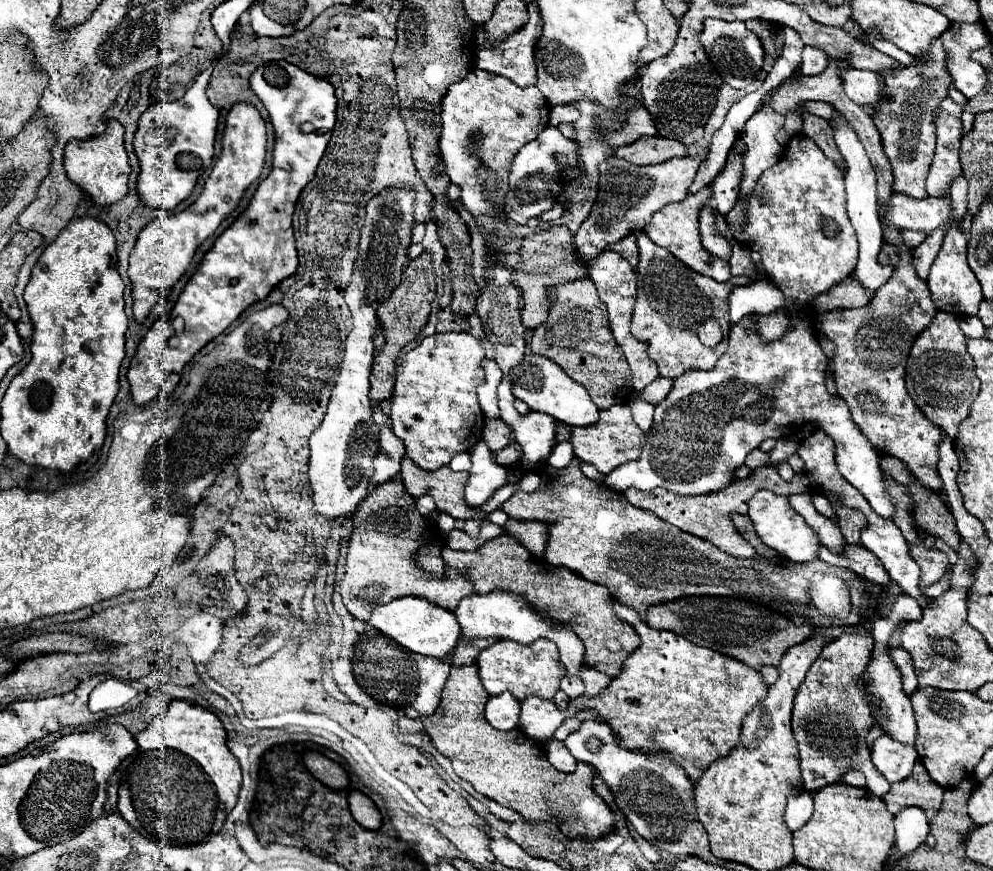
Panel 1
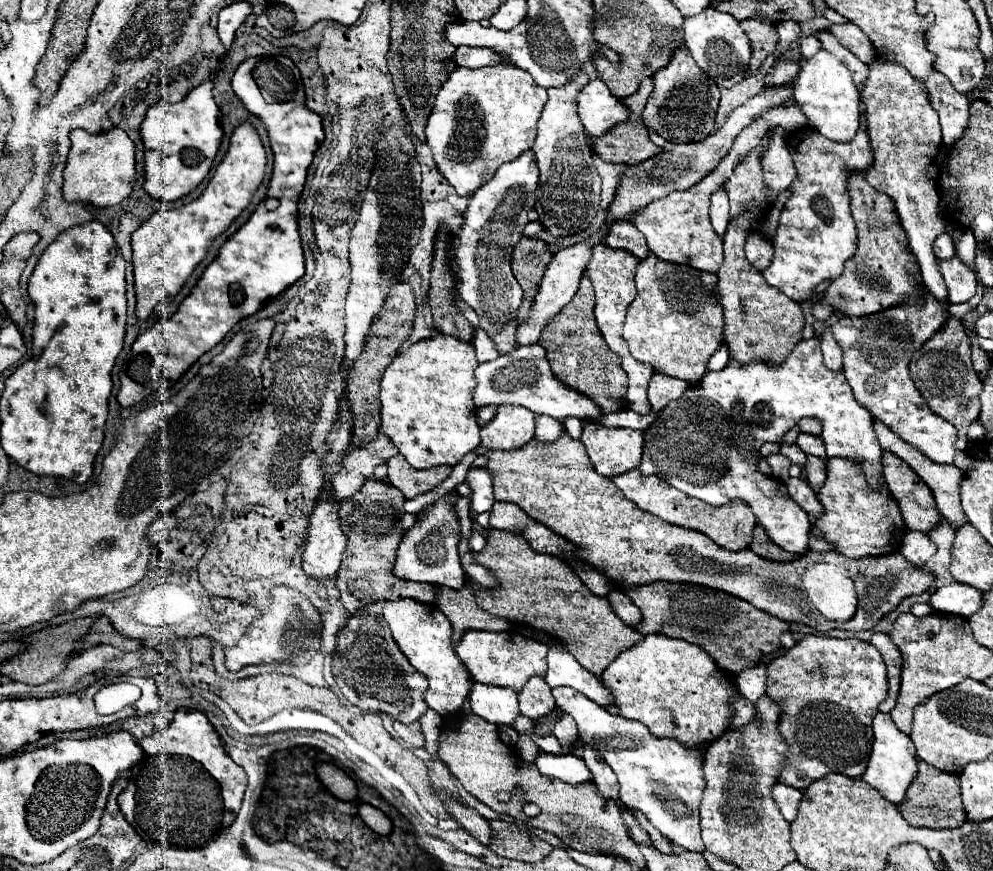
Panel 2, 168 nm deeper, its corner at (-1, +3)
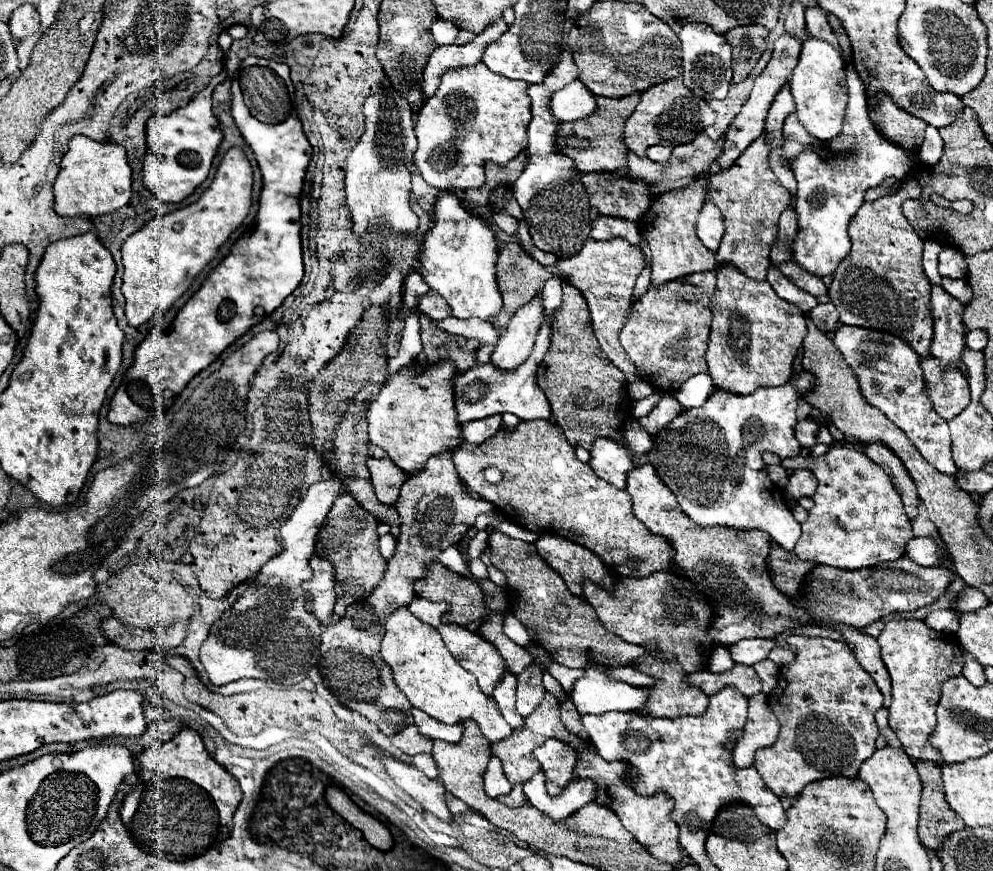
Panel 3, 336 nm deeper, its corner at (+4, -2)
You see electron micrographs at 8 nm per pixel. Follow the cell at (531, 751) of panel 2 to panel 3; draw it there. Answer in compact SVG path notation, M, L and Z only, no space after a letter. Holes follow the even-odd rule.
M514 787L508 795L500 795L498 799L500 799L500 803L504 803L508 807L520 807L520 805L524 805L526 795L522 793L522 787Z

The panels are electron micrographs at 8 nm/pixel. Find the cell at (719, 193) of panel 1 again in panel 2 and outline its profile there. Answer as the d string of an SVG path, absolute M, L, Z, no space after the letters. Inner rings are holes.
M719 188L713 198L711 198L711 222L713 222L713 228L715 232L723 238L725 230L727 230L727 224L729 224L729 198L727 198L727 192L723 188Z

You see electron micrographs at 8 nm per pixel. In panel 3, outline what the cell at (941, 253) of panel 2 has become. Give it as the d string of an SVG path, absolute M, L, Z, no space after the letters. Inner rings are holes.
M944 247L940 251L940 275L950 279L964 279L966 277L966 259L962 251L954 247Z

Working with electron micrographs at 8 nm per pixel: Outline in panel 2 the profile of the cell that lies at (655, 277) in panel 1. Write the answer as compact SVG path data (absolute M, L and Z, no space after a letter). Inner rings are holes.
M649 252L647 258L639 260L635 282L637 282L637 296L629 306L627 320L623 326L623 338L629 344L629 352L639 362L651 364L655 372L687 380L689 384L697 384L707 372L709 358L723 342L725 322L723 322L723 308L719 306L717 274L695 270L691 266L663 262L661 258L655 258L655 254Z

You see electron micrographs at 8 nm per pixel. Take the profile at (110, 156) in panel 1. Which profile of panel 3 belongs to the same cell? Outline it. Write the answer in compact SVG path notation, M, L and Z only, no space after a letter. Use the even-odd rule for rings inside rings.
M84 135L72 137L60 163L54 193L54 211L62 217L98 217L124 207L132 195L132 169L126 161L126 149L116 143L98 143Z

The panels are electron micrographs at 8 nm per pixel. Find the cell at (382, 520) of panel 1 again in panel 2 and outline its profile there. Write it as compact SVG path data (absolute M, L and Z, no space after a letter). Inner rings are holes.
M367 480L365 486L353 494L351 498L343 500L339 518L343 532L347 534L347 548L343 554L341 568L337 572L337 588L341 592L343 606L355 614L361 606L367 606L377 600L397 600L401 598L415 598L425 604L435 602L437 586L435 584L421 584L421 582L403 582L403 578L395 578L393 564L397 546L405 534L401 520L403 520L403 504L405 498L395 486L381 480Z

